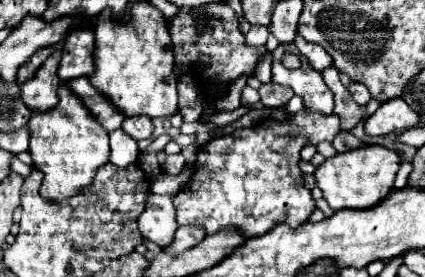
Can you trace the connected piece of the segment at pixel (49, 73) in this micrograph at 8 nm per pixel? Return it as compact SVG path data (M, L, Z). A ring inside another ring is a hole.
M61 52L51 54L29 82L19 84L21 102L25 102L25 106L31 112L43 112L43 110L51 110L53 106L57 106L57 102L59 102L57 88L61 84L57 78L59 60L61 60Z

